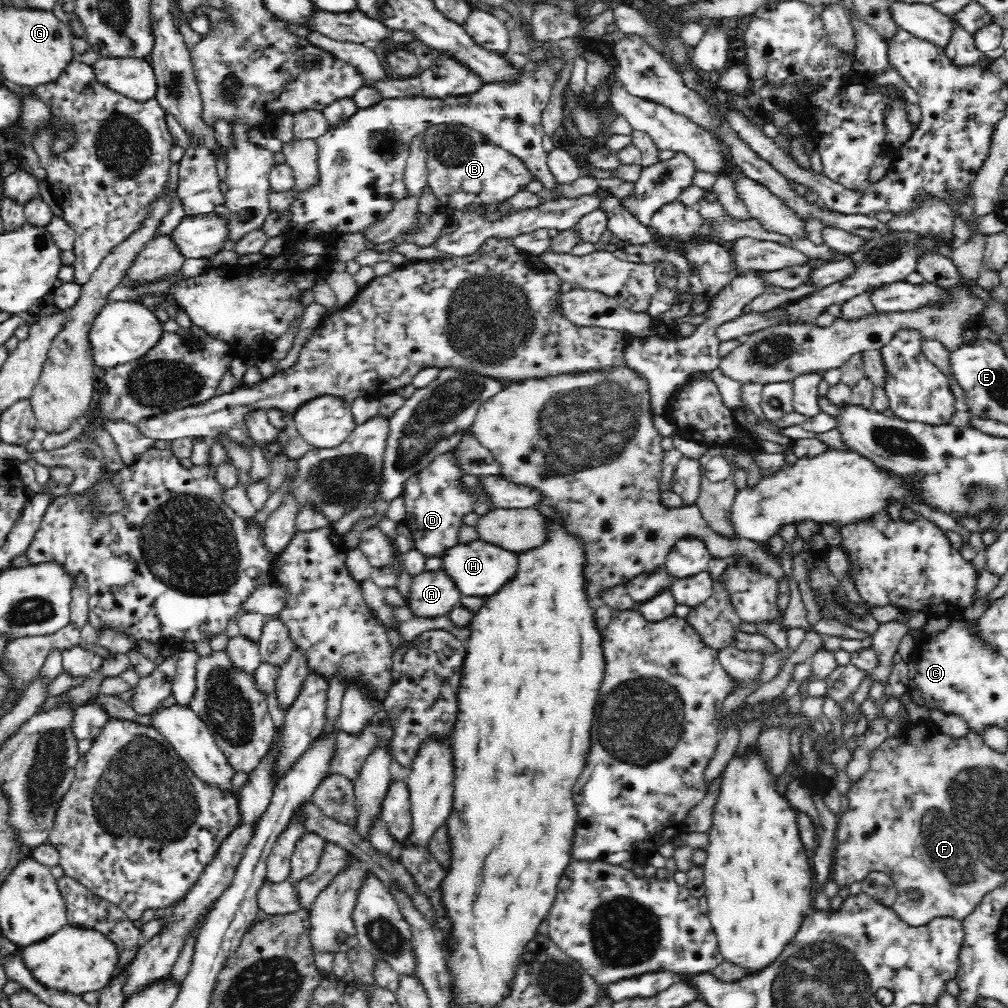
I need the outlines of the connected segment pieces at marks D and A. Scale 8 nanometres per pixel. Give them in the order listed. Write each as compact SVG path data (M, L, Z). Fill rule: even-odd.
M452 451L439 454L428 468L404 482L404 505L406 516L402 524L412 532L414 549L427 559L440 557L458 541L459 529L463 526L462 516L479 506L468 488L461 482L464 476Z
M442 569L415 576L408 593L407 607L416 617L424 619L446 617L461 598L454 581Z

